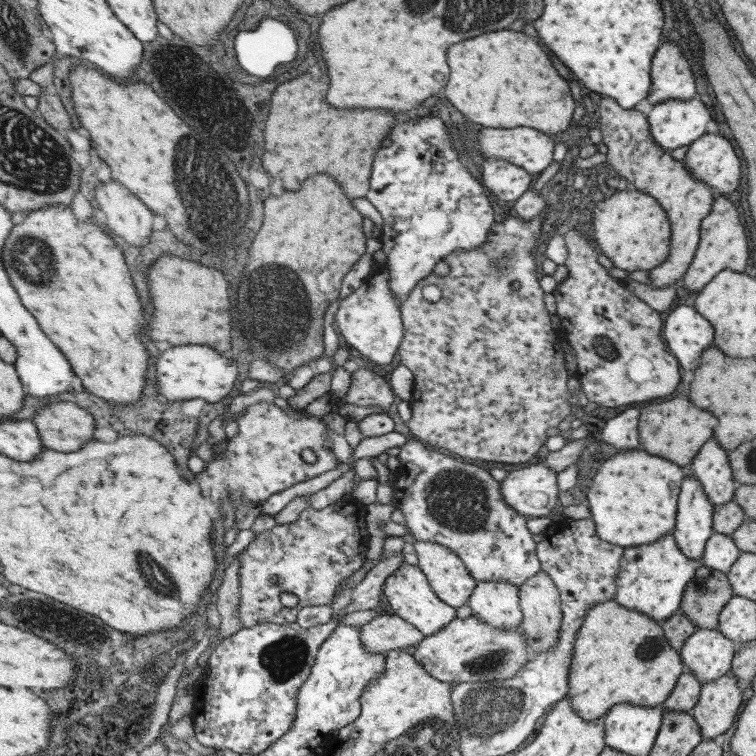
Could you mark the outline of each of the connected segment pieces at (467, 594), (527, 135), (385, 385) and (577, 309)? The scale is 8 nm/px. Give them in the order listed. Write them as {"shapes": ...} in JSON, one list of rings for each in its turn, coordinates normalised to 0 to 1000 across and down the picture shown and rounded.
{"shapes":[[[[552,714],[550,728],[556,741],[554,749],[567,762],[573,779],[579,784],[579,788],[603,804],[619,800],[635,769],[627,765],[615,741],[598,725],[566,714]]],[[[642,168],[640,171],[632,175],[635,180],[632,180],[634,188],[634,198],[639,202],[639,206],[648,208],[648,206],[657,206],[657,209],[665,209],[667,212],[673,212],[690,222],[698,225],[704,230],[714,230],[720,228],[720,225],[725,225],[730,217],[733,217],[733,201],[735,201],[735,189],[733,184],[730,184],[730,177],[725,175],[717,175],[716,171],[712,169],[701,169],[696,168],[685,168],[685,169],[646,169]]],[[[476,487],[474,492],[467,493],[466,515],[463,515],[460,525],[458,528],[442,526],[439,530],[439,545],[448,542],[448,538],[455,534],[475,538],[500,537],[515,544],[525,525],[516,508],[501,493]]],[[[763,299],[747,311],[754,332],[754,340],[747,351],[754,364],[733,388],[738,417],[745,425],[743,437],[765,470],[770,515],[780,530],[807,540],[860,529],[886,529],[886,524],[892,524],[899,508],[899,484],[892,476],[892,467],[884,463],[885,456],[880,450],[881,413],[865,410],[831,386],[825,378],[825,369],[812,365],[812,360],[807,360],[791,347],[794,331],[788,331],[788,323],[778,317],[774,308]]]]}

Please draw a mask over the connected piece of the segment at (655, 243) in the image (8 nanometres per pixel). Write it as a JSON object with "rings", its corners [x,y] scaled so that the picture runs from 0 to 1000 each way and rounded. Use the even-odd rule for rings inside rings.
{"rings":[[[835,249],[817,253],[811,259],[799,262],[791,270],[783,290],[784,302],[790,321],[803,337],[815,354],[823,354],[832,361],[837,357],[856,357],[870,353],[880,347],[886,333],[886,304],[884,296],[884,282],[869,262],[862,261],[857,254]]]}

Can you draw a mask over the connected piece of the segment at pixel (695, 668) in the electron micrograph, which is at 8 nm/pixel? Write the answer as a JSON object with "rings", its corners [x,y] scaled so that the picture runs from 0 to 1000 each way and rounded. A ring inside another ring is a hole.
{"rings":[[[923,831],[898,860],[907,886],[914,889],[927,905],[947,899],[966,889],[972,862],[974,851],[960,844],[950,831]]]}

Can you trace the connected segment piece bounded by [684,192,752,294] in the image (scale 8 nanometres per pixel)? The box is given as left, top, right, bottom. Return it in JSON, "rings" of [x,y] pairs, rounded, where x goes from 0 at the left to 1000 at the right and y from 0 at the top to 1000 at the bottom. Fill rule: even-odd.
{"rings":[[[944,254],[942,278],[929,290],[926,320],[921,336],[906,360],[906,380],[915,388],[925,388],[952,358],[964,354],[971,360],[984,360],[995,337],[989,332],[989,315],[984,310],[984,299],[979,296],[979,286],[974,272],[968,270],[968,259]]]}

